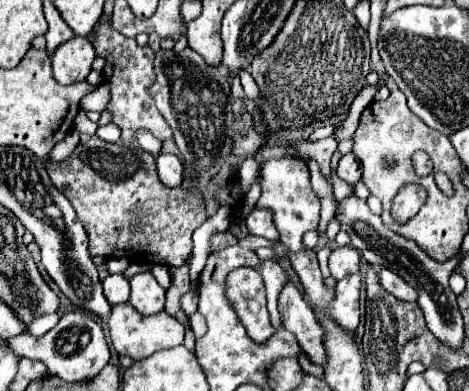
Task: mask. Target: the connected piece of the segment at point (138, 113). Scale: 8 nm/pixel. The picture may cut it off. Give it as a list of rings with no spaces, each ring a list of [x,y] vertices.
[[[109,22],[100,23],[94,35],[94,49],[96,55],[106,61],[104,65],[104,83],[110,87],[110,103],[106,111],[112,113],[112,123],[122,129],[122,145],[130,147],[134,143],[136,131],[150,131],[160,141],[172,139],[172,129],[168,127],[166,119],[160,115],[154,101],[149,95],[148,80],[155,79],[154,58],[155,54],[150,47],[138,47],[134,39],[126,39],[118,31],[110,27]]]

